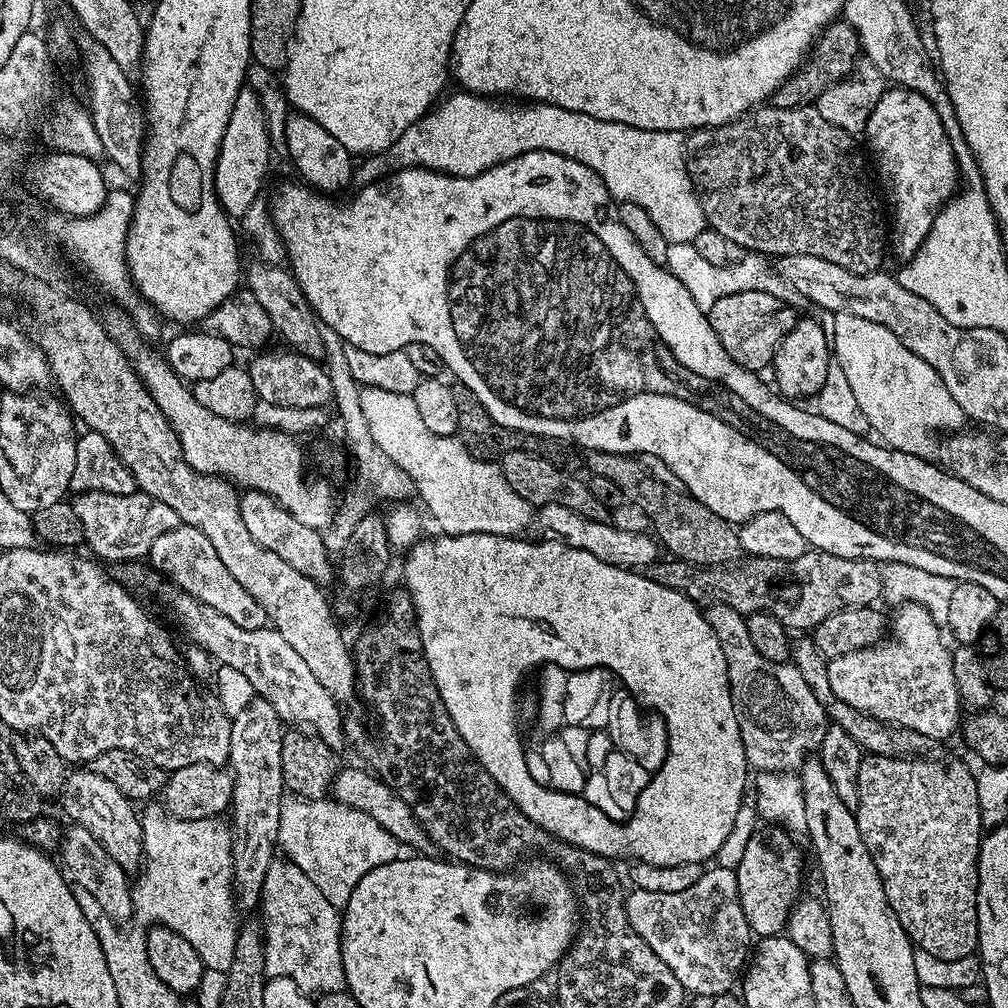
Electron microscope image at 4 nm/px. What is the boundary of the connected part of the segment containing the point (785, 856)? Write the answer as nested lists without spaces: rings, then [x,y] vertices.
[[[772,830],[769,836],[757,834],[746,842],[746,854],[735,868],[738,898],[753,937],[779,936],[785,931],[792,907],[801,899],[800,883],[804,880],[804,860],[796,849],[791,835],[783,830]]]

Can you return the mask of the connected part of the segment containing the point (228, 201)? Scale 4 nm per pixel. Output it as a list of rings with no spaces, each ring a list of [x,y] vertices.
[[[245,86],[241,88],[234,102],[230,122],[226,122],[226,134],[222,134],[222,144],[216,159],[216,197],[229,217],[247,216],[254,202],[261,199],[260,187],[263,186],[264,175],[268,172],[268,156],[272,155],[262,103],[259,102],[255,90]]]

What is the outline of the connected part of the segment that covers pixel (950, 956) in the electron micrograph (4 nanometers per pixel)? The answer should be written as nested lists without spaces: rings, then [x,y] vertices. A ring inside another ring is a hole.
[[[865,755],[862,766],[858,770],[858,806],[855,816],[858,830],[861,831],[862,842],[866,844],[870,857],[874,860],[881,875],[882,886],[885,887],[886,898],[889,906],[898,914],[898,922],[906,930],[906,934],[912,939],[916,948],[926,950],[926,954],[934,954],[934,958],[943,960],[957,960],[973,955],[980,943],[980,931],[978,930],[978,906],[976,895],[978,894],[978,854],[984,823],[978,810],[978,786],[976,785],[976,772],[968,769],[960,760],[952,760],[949,764],[935,764],[932,758],[905,758],[903,756],[878,756]]]

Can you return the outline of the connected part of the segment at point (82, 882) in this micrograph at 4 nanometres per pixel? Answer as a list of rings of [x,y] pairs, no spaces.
[[[69,825],[61,835],[58,845],[61,865],[67,872],[69,879],[93,895],[98,901],[98,906],[106,912],[107,916],[117,922],[125,922],[133,917],[132,884],[128,873],[118,865],[105,847],[85,827]]]

